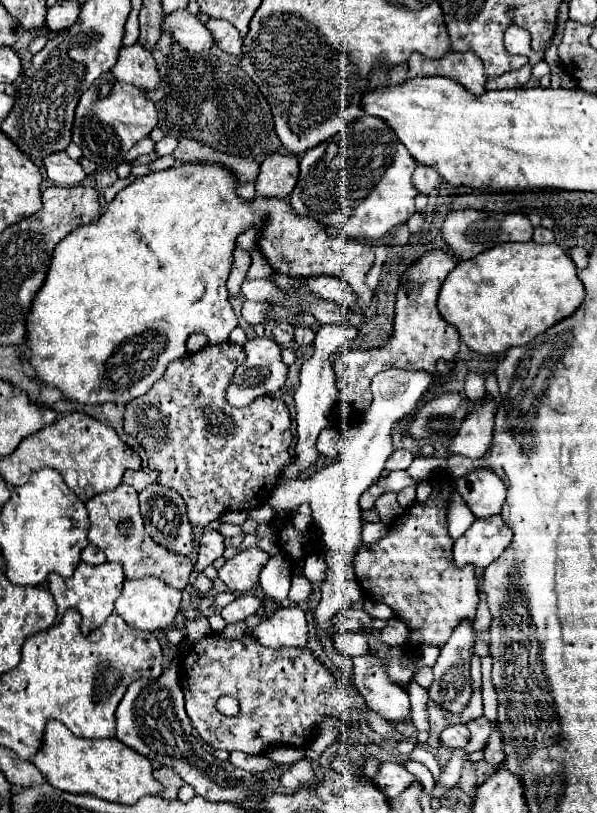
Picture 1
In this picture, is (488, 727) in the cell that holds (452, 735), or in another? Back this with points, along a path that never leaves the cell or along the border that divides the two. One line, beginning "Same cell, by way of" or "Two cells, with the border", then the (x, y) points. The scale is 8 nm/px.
Two cells, with the border (465, 747), (468, 744), (468, 741), (470, 740), (470, 732), (468, 731), (466, 724)

